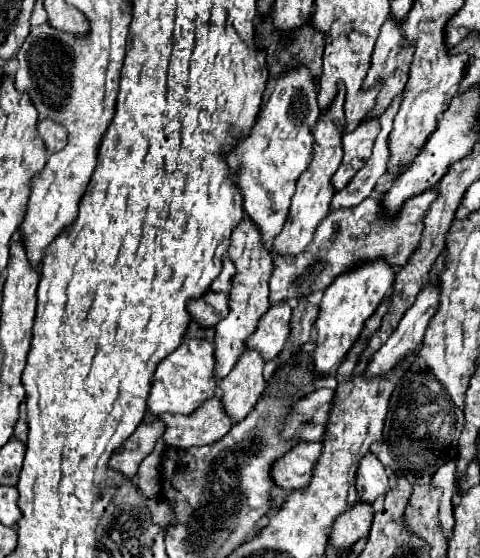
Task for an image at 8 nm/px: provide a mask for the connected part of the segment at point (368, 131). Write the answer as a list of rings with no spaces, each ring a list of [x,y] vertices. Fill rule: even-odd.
[[[368,120],[360,124],[360,128],[356,128],[354,132],[344,134],[342,138],[344,140],[344,160],[340,168],[336,170],[336,174],[332,176],[332,186],[336,188],[336,192],[344,188],[348,180],[352,180],[352,176],[366,164],[378,132],[380,132],[380,122]]]

